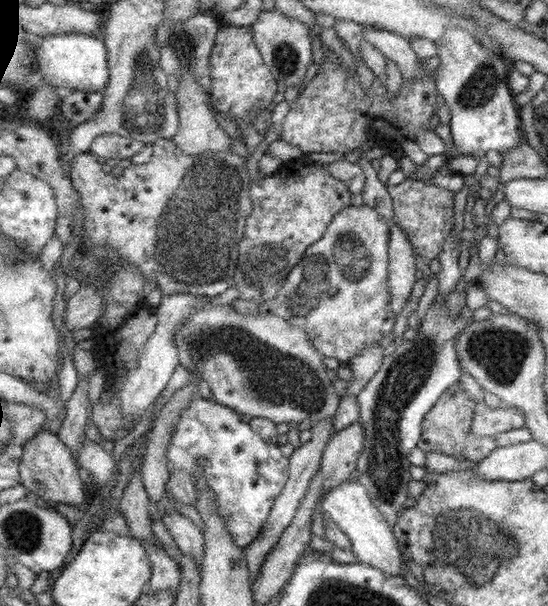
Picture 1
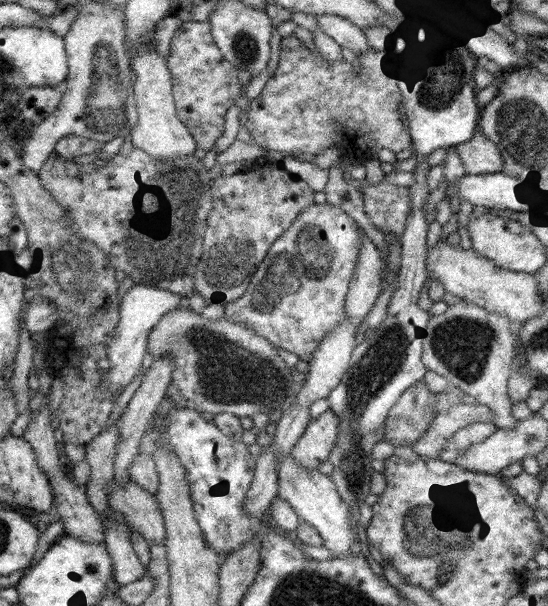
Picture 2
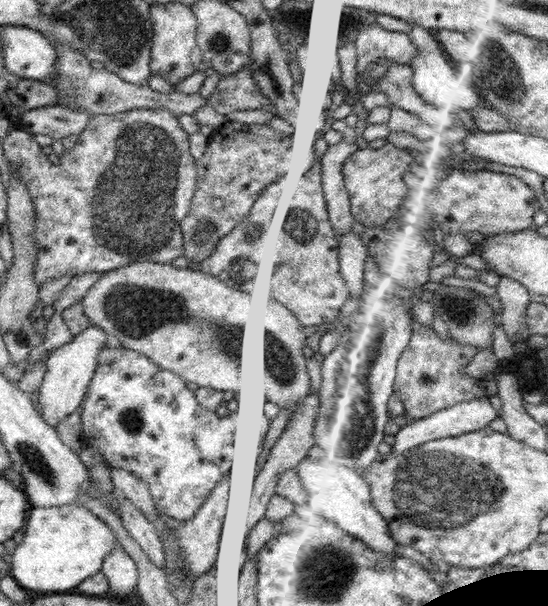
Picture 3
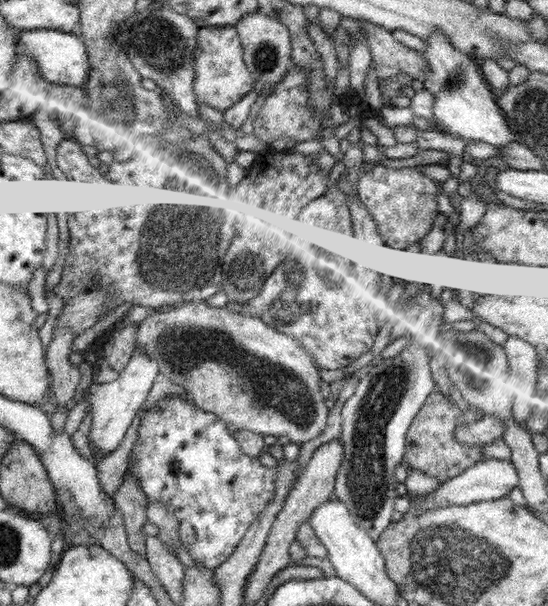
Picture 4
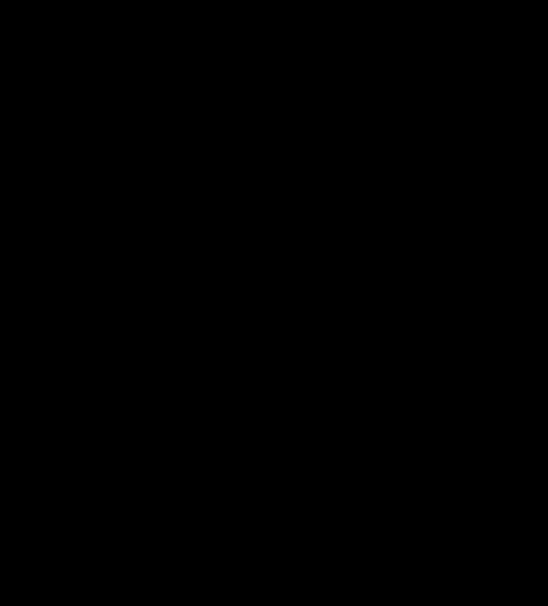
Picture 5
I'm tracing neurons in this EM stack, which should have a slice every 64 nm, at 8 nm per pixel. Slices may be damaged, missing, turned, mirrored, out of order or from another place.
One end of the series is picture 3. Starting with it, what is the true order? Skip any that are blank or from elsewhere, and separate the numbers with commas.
3, 4, 1, 2

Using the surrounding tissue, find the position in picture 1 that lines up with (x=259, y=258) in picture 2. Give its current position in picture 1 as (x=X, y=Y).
(x=294, y=262)

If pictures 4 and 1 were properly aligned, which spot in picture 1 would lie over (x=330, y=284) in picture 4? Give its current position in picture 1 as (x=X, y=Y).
(x=353, y=274)

